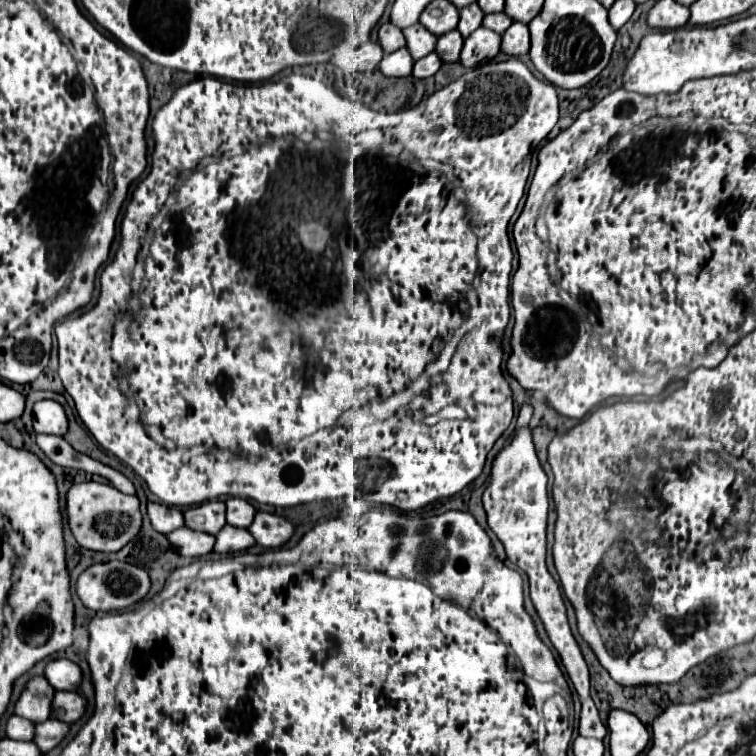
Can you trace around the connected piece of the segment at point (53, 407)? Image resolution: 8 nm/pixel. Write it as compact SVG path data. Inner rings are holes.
M41 400L33 408L33 428L39 434L65 436L67 434L67 414L63 406L55 400Z

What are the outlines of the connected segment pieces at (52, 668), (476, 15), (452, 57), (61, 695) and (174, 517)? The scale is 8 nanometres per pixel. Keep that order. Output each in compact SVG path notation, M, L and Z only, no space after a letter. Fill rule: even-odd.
M61 658L61 660L53 660L47 664L45 678L55 690L77 690L81 686L83 674L75 662Z
M471 4L471 6L463 8L463 10L461 10L461 20L459 20L457 30L467 38L471 32L475 32L475 30L481 26L483 16L485 16L485 14L483 14L483 10L481 10L477 4Z
M451 30L443 36L439 36L435 52L443 62L457 62L461 48L463 48L463 36L457 30Z
M57 692L53 698L53 712L51 716L61 722L77 722L85 714L87 700L77 692Z
M149 502L147 504L147 512L151 518L151 524L157 532L161 534L169 534L181 526L185 526L185 518L183 512L175 506L165 506L165 504L157 504L157 502Z

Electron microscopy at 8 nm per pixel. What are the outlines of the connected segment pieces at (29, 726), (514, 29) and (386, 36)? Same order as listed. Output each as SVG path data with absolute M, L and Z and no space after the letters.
M11 716L7 722L7 736L13 740L33 740L35 734L35 724L21 718L21 716Z
M513 22L509 26L509 30L503 34L501 50L507 56L523 56L523 54L529 52L529 48L531 48L531 44L529 44L529 28L527 28L527 24Z
M389 22L389 24L383 24L379 28L379 44L383 46L385 54L391 54L391 52L395 52L395 50L405 46L405 36L397 26L393 26Z

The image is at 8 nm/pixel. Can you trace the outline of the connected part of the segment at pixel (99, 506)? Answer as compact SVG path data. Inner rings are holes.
M99 482L75 484L67 494L67 514L77 544L81 548L99 550L99 552L117 552L127 542L137 538L141 530L141 518L143 518L137 496L123 494L117 488Z

